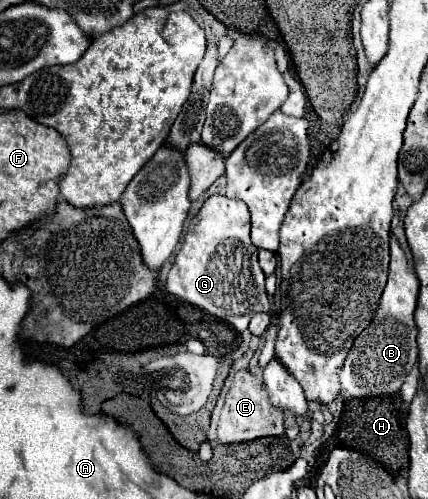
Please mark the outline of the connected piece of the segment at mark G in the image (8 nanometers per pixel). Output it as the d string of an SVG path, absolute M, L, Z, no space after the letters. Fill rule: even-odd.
M213 194L205 200L199 214L191 220L185 242L175 256L167 276L167 292L201 308L231 324L237 332L247 330L253 314L265 312L273 316L262 348L259 365L265 368L274 356L279 316L271 310L265 294L265 274L257 262L257 248L249 238L249 208L241 200ZM235 282L235 284L233 284Z

